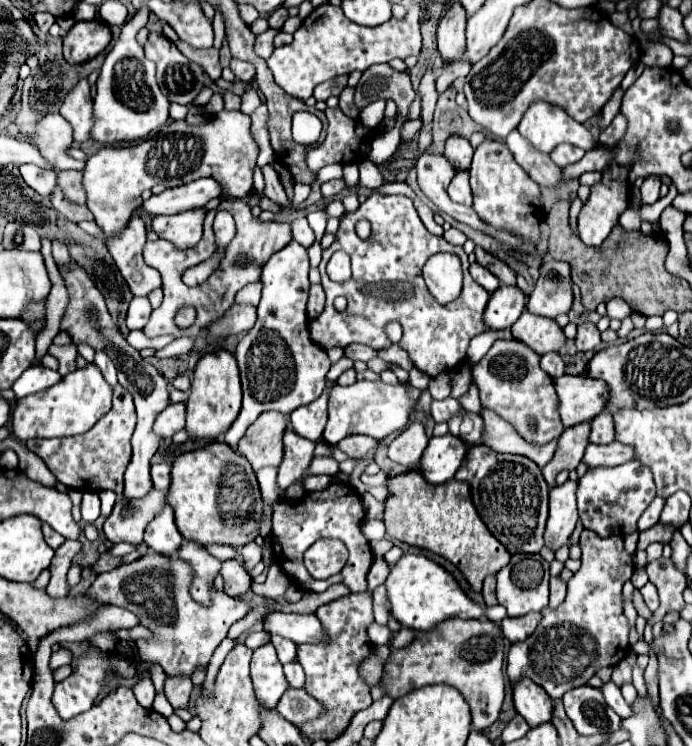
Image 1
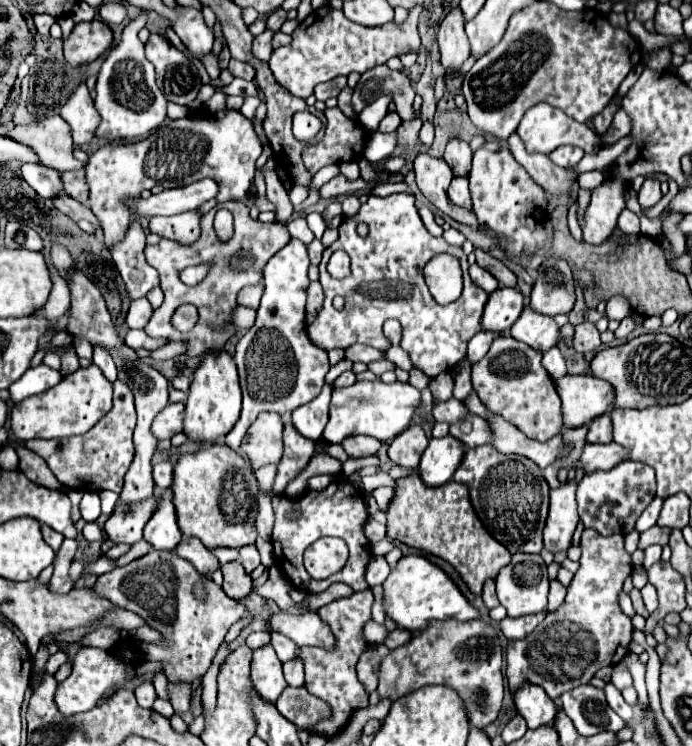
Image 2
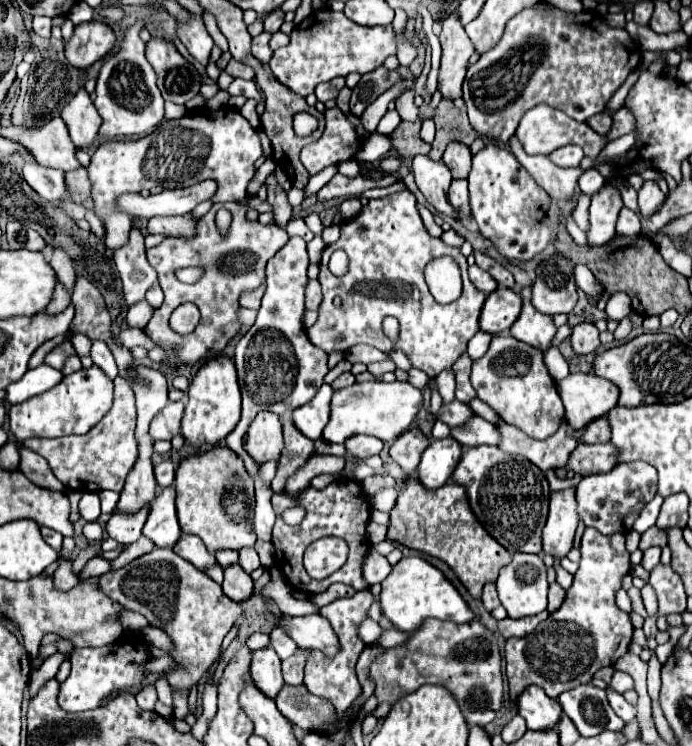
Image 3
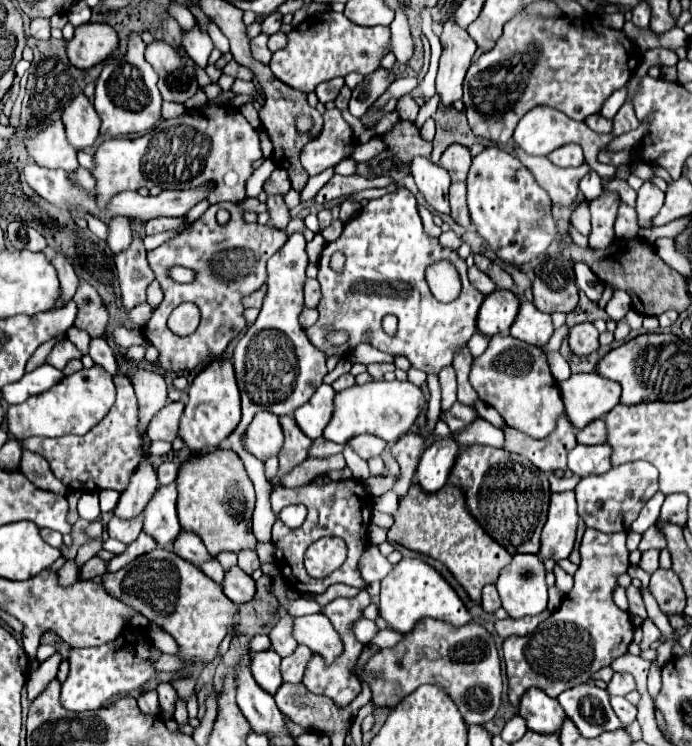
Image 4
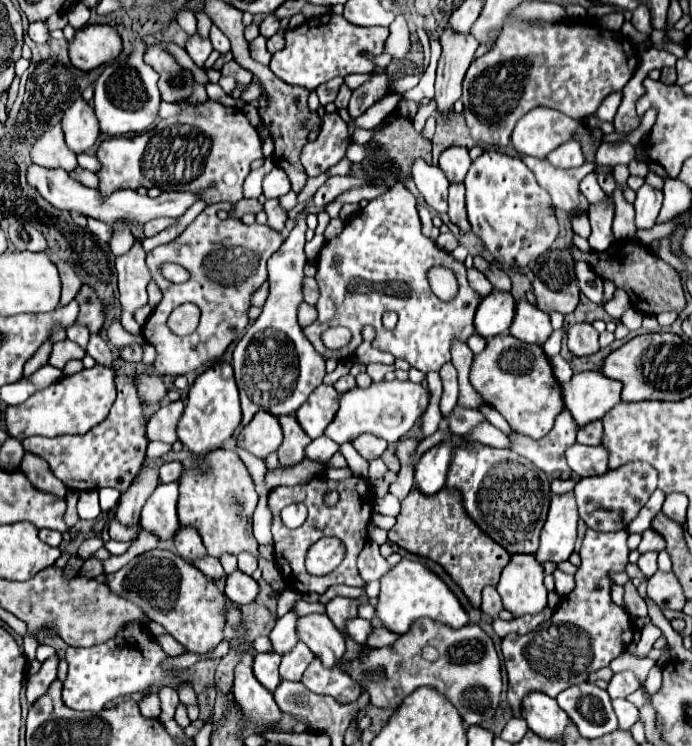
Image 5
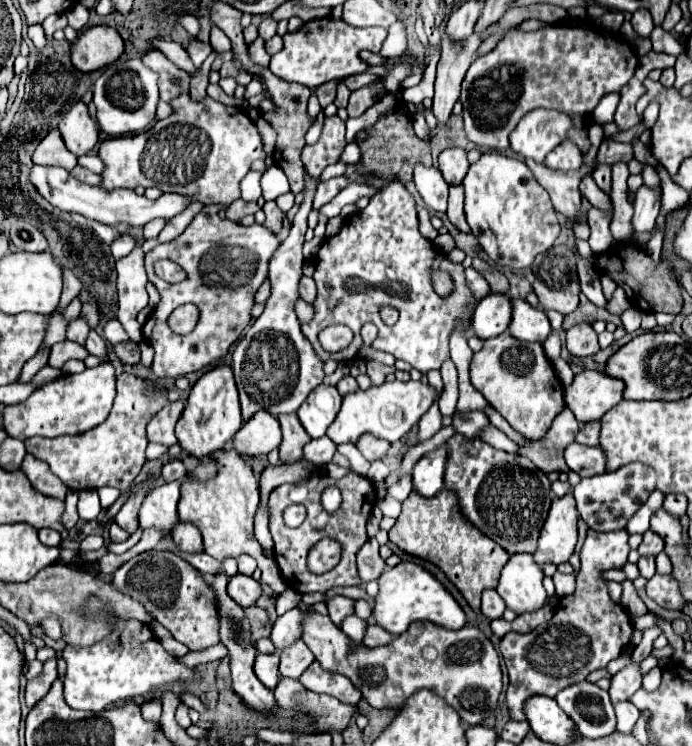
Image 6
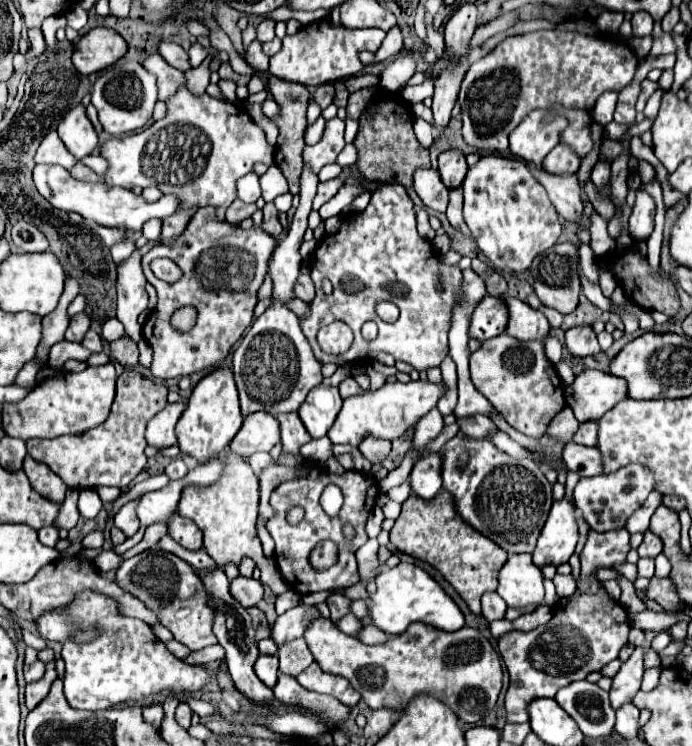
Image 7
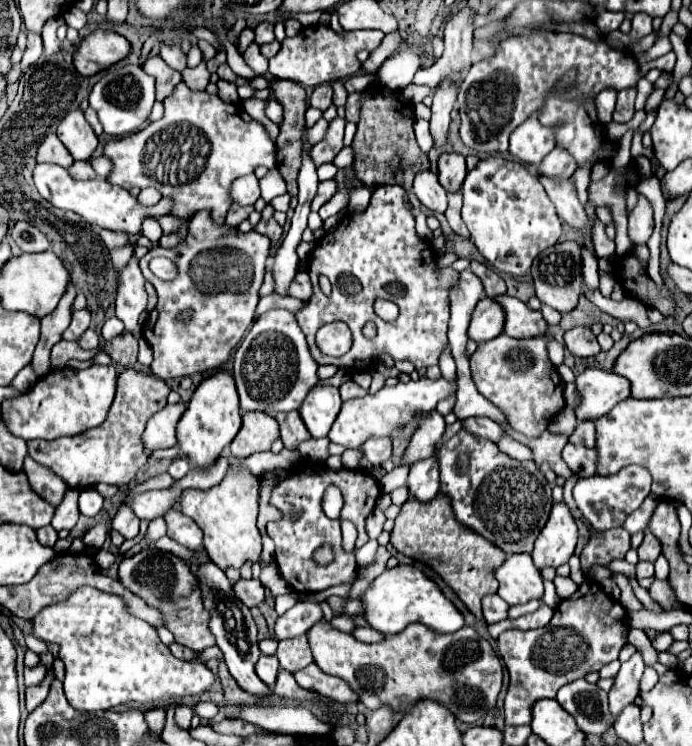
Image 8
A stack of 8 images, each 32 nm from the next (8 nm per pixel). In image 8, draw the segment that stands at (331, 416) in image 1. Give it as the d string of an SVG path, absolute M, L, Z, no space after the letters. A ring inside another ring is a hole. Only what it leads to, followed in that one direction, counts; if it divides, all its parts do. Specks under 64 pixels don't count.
M444 376L430 380L420 378L418 382L410 380L408 384L398 382L396 386L384 386L374 396L366 394L364 398L354 398L342 404L342 410L332 424L328 438L344 448L360 448L364 440L372 436L390 436L390 432L402 424L406 424L416 412L430 412L434 410L436 402L450 398L456 392L456 380L446 380Z

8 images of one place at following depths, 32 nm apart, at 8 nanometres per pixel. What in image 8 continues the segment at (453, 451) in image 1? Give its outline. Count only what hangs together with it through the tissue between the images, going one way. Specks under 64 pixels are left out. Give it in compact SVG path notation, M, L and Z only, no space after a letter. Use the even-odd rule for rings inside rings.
M434 456L410 466L408 490L412 498L428 502L438 494L438 488L440 488L440 478L438 478L438 462Z

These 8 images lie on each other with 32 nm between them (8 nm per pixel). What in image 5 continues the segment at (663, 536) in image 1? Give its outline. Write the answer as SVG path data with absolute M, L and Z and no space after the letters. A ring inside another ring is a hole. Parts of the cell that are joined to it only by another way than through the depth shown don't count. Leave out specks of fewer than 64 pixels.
M650 528L650 530L646 530L646 532L642 534L642 542L640 542L640 546L638 546L638 552L640 552L640 554L644 554L644 552L662 552L664 546L666 546L664 538Z

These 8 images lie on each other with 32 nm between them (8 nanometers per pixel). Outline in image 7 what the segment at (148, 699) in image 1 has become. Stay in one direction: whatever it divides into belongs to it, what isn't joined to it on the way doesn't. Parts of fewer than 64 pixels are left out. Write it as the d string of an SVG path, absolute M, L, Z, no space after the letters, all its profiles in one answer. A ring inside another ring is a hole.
M156 704L156 706L148 706L142 710L144 712L144 720L148 724L152 724L156 730L162 728L162 718L164 718L164 712L162 712L162 706Z

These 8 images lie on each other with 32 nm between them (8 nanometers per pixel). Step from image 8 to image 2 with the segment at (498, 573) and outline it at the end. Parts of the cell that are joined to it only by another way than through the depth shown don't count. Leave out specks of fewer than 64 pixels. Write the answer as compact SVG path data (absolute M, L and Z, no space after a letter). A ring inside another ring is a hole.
M516 554L514 560L504 566L496 578L496 592L500 604L508 610L510 618L520 618L528 614L536 614L546 610L546 596L548 596L548 578L546 578L546 564L538 554ZM522 562L534 562L540 566L542 576L536 586L520 586L514 580L514 566Z

